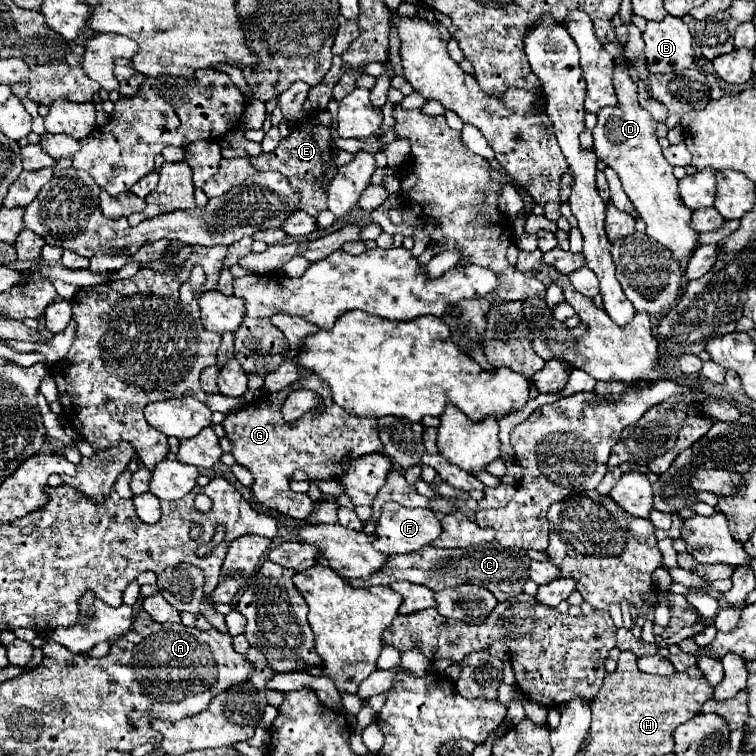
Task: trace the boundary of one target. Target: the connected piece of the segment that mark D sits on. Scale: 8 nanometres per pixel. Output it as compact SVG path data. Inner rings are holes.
M622 64L614 66L614 88L618 106L602 108L598 112L598 124L592 130L594 152L600 162L618 174L624 192L646 222L646 234L672 250L680 264L686 264L698 244L698 234L690 228L692 212L682 206L678 198L678 180L672 174L672 166L662 156L662 148L656 138L656 120L638 104L636 82L626 74Z

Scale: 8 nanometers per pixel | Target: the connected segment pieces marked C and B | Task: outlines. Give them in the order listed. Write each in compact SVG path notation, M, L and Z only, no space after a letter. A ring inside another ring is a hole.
M496 540L478 544L472 548L454 548L454 550L430 546L430 548L422 548L420 552L388 556L388 564L384 564L384 568L376 576L372 576L370 582L390 586L394 580L408 580L414 584L428 586L434 592L446 586L460 586L470 582L476 586L484 586L498 600L508 600L522 592L522 586L528 578L528 564L530 564L530 558L524 556L522 550L504 548Z
M668 14L662 22L648 22L648 28L642 34L642 40L646 44L646 60L648 60L650 72L678 72L694 66L692 36L690 36L688 24L684 24L682 18Z

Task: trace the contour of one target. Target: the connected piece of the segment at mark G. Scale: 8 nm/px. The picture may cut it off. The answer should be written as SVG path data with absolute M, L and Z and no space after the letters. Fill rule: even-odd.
M312 372L300 374L296 382L282 388L276 394L262 394L250 404L244 404L240 412L232 412L222 422L226 438L232 442L232 456L236 458L236 464L244 466L254 476L252 492L258 498L258 502L270 510L282 512L296 520L306 520L310 512L314 510L314 504L308 494L296 494L288 488L288 478L294 470L304 470L310 476L310 482L322 478L322 480L334 480L334 474L340 472L342 460L352 460L364 454L380 452L382 442L378 438L378 420L376 418L360 418L348 414L344 408L338 408L338 404L332 402L330 388L320 376L314 376ZM298 388L314 390L326 406L324 414L306 414L298 422L284 422L280 408L284 398Z

